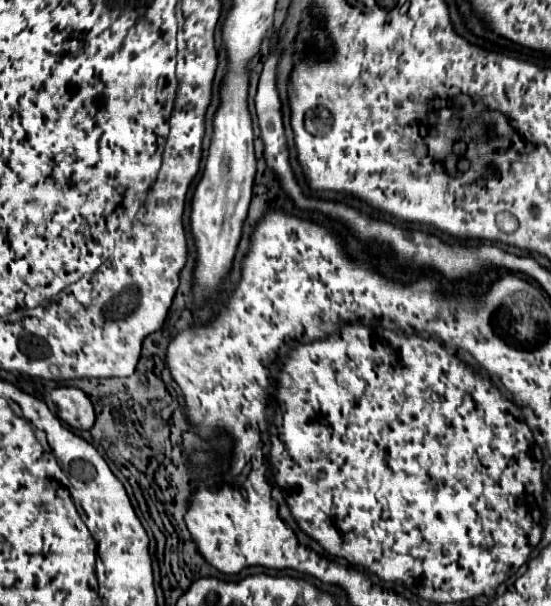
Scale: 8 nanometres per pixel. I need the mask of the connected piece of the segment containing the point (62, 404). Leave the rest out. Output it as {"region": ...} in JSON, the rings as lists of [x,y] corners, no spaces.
{"region":[[[59,386],[51,390],[51,398],[57,404],[59,418],[71,428],[89,430],[95,422],[93,404],[87,394],[73,386]]]}

